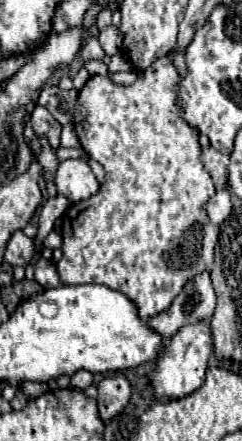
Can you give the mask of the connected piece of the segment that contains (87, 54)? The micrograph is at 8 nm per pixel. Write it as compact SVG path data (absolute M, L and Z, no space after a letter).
M89 36L81 48L81 58L83 60L103 60L103 56L105 56L105 52L103 52L99 40L95 36Z

